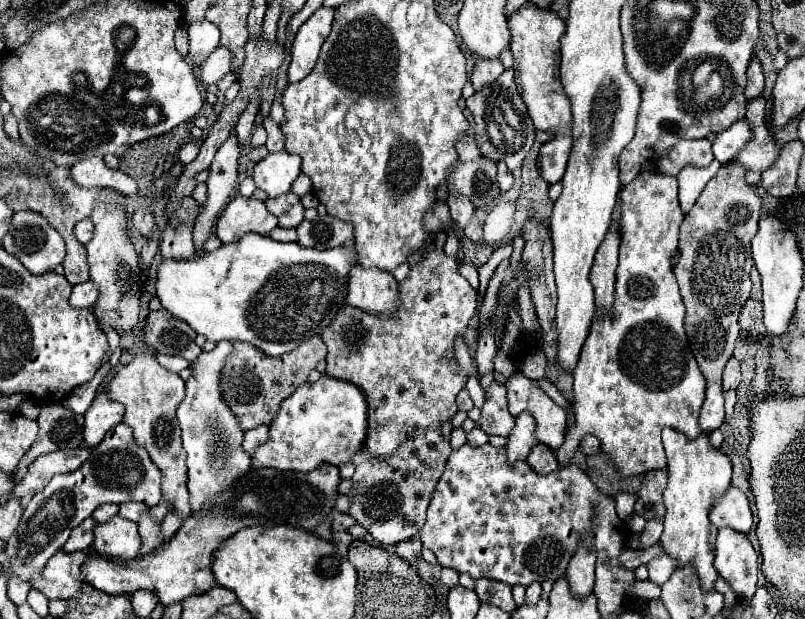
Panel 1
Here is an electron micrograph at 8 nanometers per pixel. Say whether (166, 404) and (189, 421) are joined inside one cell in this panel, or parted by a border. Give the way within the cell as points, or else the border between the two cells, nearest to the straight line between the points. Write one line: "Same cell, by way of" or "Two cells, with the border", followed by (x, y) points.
Two cells, with the border (185, 381), (185, 398), (178, 406), (177, 417), (181, 428), (183, 447), (187, 454), (189, 501)

